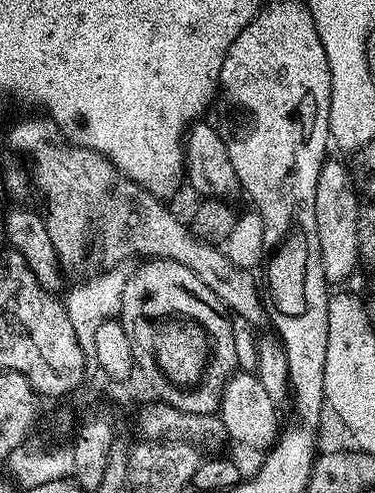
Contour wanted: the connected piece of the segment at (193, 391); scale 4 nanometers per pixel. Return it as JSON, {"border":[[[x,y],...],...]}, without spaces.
{"border":[[[152,259],[143,264],[143,267],[129,272],[120,312],[124,333],[128,333],[128,341],[132,341],[137,370],[146,374],[147,381],[158,394],[155,396],[161,402],[197,415],[217,412],[222,402],[222,390],[240,363],[235,332],[232,327],[230,329],[229,321],[222,316],[223,308],[220,306],[219,297],[212,293],[212,289],[208,289],[208,285],[204,285],[204,281],[200,281],[200,277],[196,277],[196,273],[192,273],[192,269],[184,269],[184,265],[176,261]]]}

